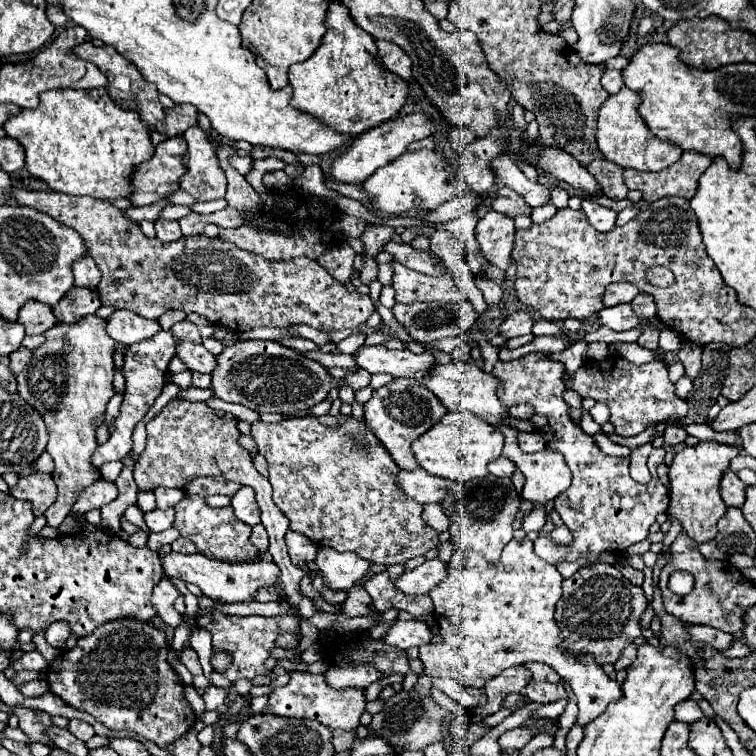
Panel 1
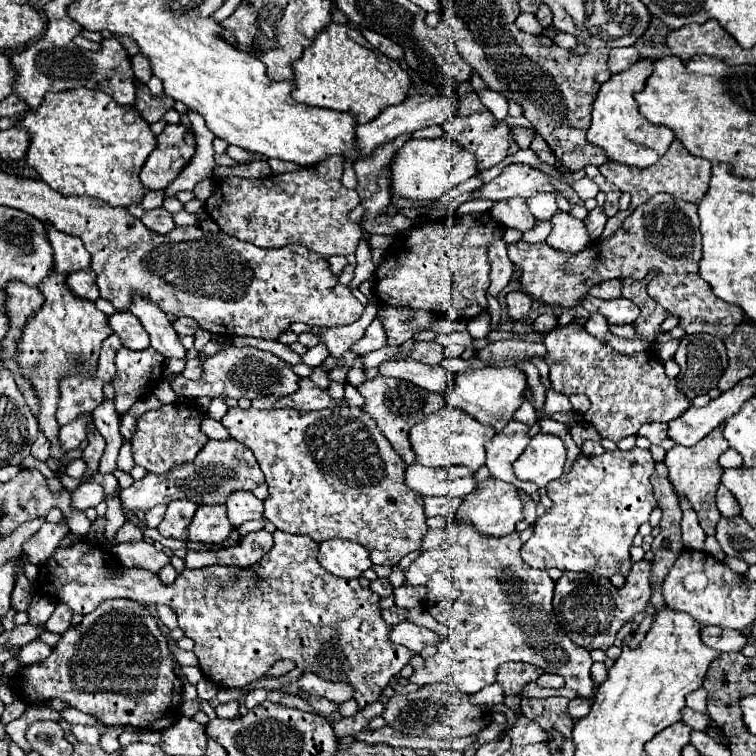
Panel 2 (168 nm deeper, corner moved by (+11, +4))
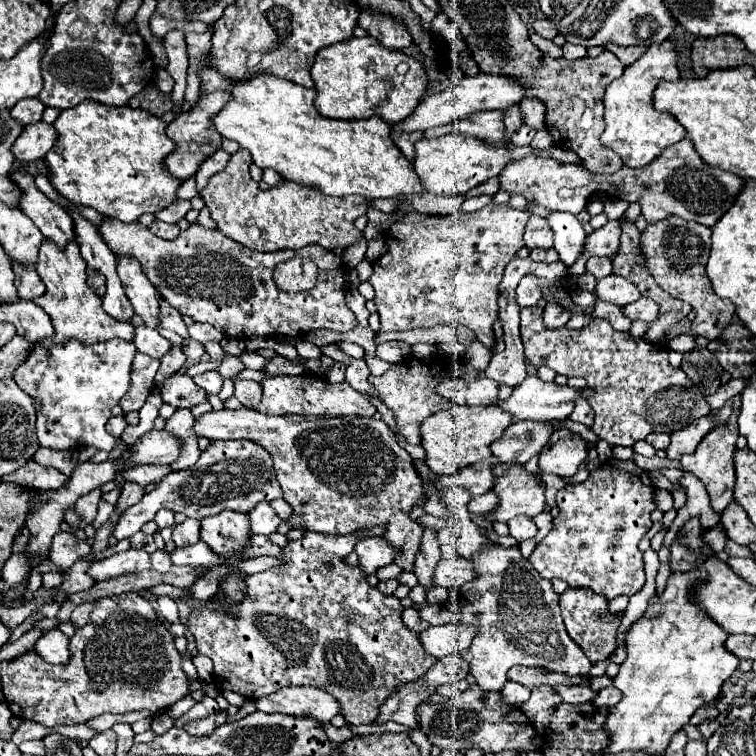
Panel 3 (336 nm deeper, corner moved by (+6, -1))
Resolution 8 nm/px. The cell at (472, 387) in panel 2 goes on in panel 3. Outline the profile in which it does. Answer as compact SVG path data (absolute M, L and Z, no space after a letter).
M528 375L520 385L516 385L508 399L496 399L494 405L500 405L512 415L512 423L530 419L530 421L552 421L552 419L566 419L570 417L578 393L572 387L560 387L556 383L544 383L538 375Z

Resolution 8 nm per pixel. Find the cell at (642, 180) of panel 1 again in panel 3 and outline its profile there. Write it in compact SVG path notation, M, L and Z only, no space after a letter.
M682 139L680 143L672 145L666 149L666 153L662 153L662 157L658 157L658 161L652 161L642 169L630 169L624 165L612 175L594 175L578 165L564 165L554 159L526 155L516 163L508 163L498 177L502 191L508 191L510 195L524 195L530 203L552 211L578 213L586 207L594 193L604 193L608 197L618 195L618 199L628 203L638 201L642 205L642 215L648 221L660 221L666 215L678 215L708 227L712 227L724 209L734 203L734 197L738 195L738 189L742 189L744 181L734 173L706 165L694 151L690 139Z

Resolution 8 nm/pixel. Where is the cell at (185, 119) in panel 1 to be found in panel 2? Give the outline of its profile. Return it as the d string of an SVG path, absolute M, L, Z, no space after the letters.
M139 84L137 86L137 98L135 98L135 104L133 106L135 106L135 110L141 112L141 116L149 124L153 124L153 122L161 120L167 110L173 108L173 102L175 100L171 96L165 96L165 94L153 96L145 84Z

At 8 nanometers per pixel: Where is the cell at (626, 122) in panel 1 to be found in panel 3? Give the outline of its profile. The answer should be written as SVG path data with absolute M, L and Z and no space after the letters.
M672 41L654 43L648 51L632 65L626 67L622 77L614 79L604 95L604 123L606 129L600 137L602 145L616 151L624 165L628 167L644 167L652 163L664 149L682 141L686 137L686 129L668 113L658 113L652 107L652 93L660 79L678 79L676 53Z

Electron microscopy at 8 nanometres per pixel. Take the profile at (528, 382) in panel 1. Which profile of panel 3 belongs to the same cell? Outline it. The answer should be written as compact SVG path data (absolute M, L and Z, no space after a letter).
M610 459L602 463L596 471L590 473L590 477L584 483L566 485L558 491L556 503L560 515L554 519L552 531L536 545L534 553L530 555L530 563L546 579L558 577L564 579L570 587L586 587L608 599L614 599L618 595L634 595L642 589L646 581L638 543L652 527L650 513L656 509L654 493L656 487L650 481L650 473L640 469L632 459Z

